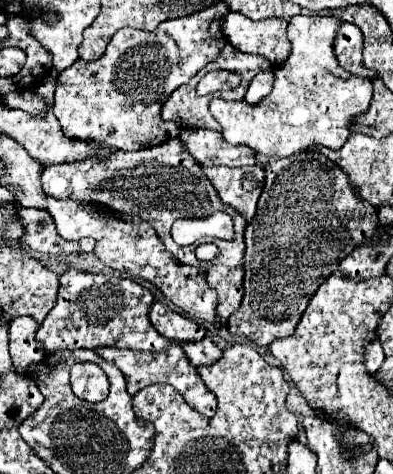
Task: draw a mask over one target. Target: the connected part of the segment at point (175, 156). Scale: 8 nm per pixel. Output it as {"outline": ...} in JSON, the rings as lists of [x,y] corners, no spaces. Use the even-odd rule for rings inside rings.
{"outline":[[[180,137],[170,139],[162,145],[156,147],[144,147],[140,151],[114,151],[106,157],[92,157],[76,163],[62,163],[62,165],[50,165],[42,173],[42,187],[48,197],[54,199],[78,199],[78,201],[94,201],[100,205],[106,205],[118,213],[126,215],[140,215],[144,221],[152,223],[156,233],[160,235],[162,241],[166,241],[166,249],[176,255],[178,261],[192,265],[196,269],[206,271],[208,265],[196,259],[194,249],[196,245],[190,247],[180,247],[172,241],[170,227],[172,219],[182,219],[182,217],[194,217],[194,197],[200,195],[200,203],[210,203],[210,213],[214,211],[224,211],[230,213],[234,219],[234,239],[230,241],[230,267],[238,267],[242,263],[244,255],[244,217],[234,209],[222,203],[222,199],[216,195],[216,189],[212,183],[208,183],[202,165],[184,151],[184,143],[180,143]]]}

